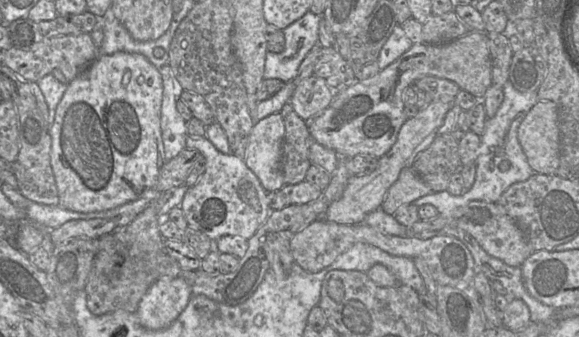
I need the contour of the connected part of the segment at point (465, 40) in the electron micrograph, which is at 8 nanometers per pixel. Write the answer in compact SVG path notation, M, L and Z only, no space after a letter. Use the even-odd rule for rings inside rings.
M469 31L445 44L413 44L394 62L375 76L357 83L341 86L335 91L331 104L318 116L307 122L313 140L335 151L340 158L371 155L380 158L395 143L407 120L402 92L424 76L445 78L462 90L482 100L491 86L491 58L487 33Z

